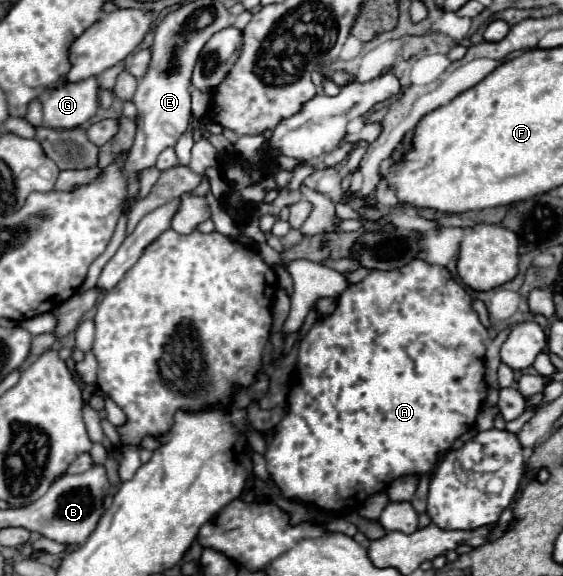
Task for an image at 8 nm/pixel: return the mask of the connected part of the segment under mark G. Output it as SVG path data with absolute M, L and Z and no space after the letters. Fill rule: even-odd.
M96 77L66 83L62 81L44 97L44 125L50 129L74 129L86 123L98 109Z

